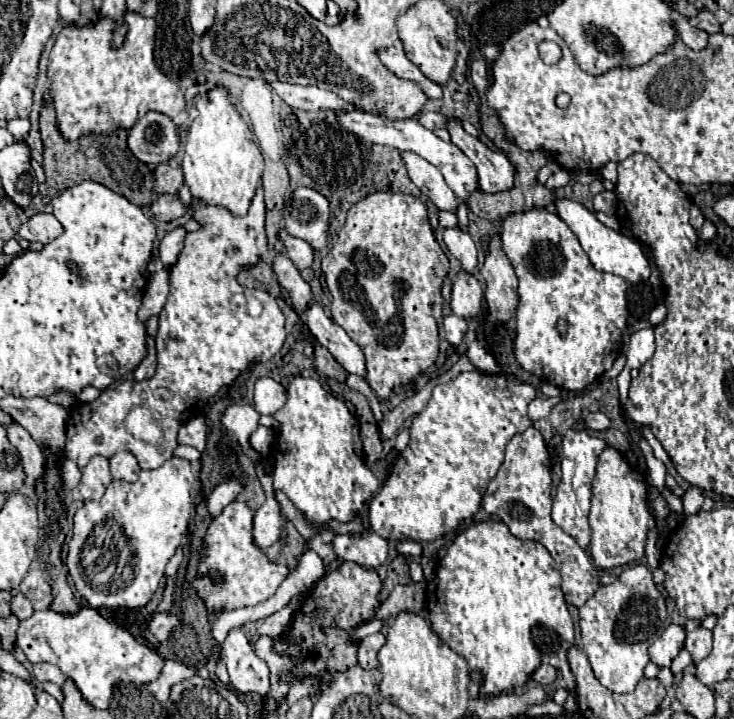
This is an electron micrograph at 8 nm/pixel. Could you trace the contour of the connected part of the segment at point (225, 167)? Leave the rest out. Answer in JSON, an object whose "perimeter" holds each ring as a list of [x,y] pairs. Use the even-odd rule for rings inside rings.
{"perimeter":[[[227,89],[207,91],[209,99],[197,99],[199,117],[193,119],[183,155],[183,177],[193,199],[205,205],[217,205],[229,209],[233,215],[245,215],[251,199],[261,185],[263,175],[263,155],[253,141],[253,133],[247,123],[237,113]]]}

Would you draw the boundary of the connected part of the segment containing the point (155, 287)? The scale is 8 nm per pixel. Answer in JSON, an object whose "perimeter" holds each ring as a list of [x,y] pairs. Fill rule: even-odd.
{"perimeter":[[[163,269],[153,273],[149,279],[143,305],[139,307],[139,319],[147,321],[151,315],[159,315],[159,311],[167,301],[167,295],[169,295],[169,273]]]}

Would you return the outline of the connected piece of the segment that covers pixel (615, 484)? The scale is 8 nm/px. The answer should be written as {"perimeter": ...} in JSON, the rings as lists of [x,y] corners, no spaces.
{"perimeter":[[[607,447],[597,463],[589,525],[593,529],[591,559],[599,569],[613,569],[617,565],[639,561],[645,553],[647,531],[655,525],[647,507],[647,483],[643,475],[613,447]]]}

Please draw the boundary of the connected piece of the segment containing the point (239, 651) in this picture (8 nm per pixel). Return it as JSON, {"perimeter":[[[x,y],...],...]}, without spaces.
{"perimeter":[[[241,629],[229,631],[223,643],[223,657],[227,661],[229,679],[235,689],[257,695],[265,695],[269,691],[267,665],[255,655]]]}

